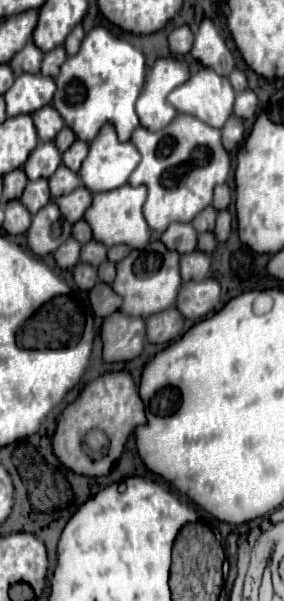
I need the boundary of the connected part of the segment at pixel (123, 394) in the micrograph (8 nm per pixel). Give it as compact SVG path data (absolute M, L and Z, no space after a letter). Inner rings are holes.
M126 370L105 373L92 383L88 383L82 389L78 399L62 411L58 418L54 439L52 439L54 455L60 459L60 463L64 463L68 469L72 469L80 475L102 477L112 469L112 465L122 455L126 439L129 439L138 425L144 425L146 421L144 403L138 395L138 389L136 389L130 373L126 373ZM96 429L102 431L110 441L110 445L102 449L102 457L96 457L98 455L96 447L92 449L90 445L84 443L84 439L88 439L90 431L96 431Z

